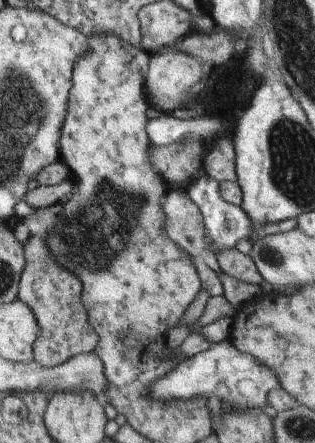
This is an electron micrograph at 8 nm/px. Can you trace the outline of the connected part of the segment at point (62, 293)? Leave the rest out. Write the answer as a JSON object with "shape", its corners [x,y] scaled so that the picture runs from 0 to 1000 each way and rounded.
{"shape":[[[143,521],[140,533],[98,537],[76,551],[79,600],[60,634],[54,675],[95,695],[124,734],[124,758],[102,779],[108,813],[130,826],[171,828],[200,822],[229,804],[302,792],[314,777],[314,756],[289,740],[257,677],[263,639],[175,587],[143,549],[146,537]]]}

